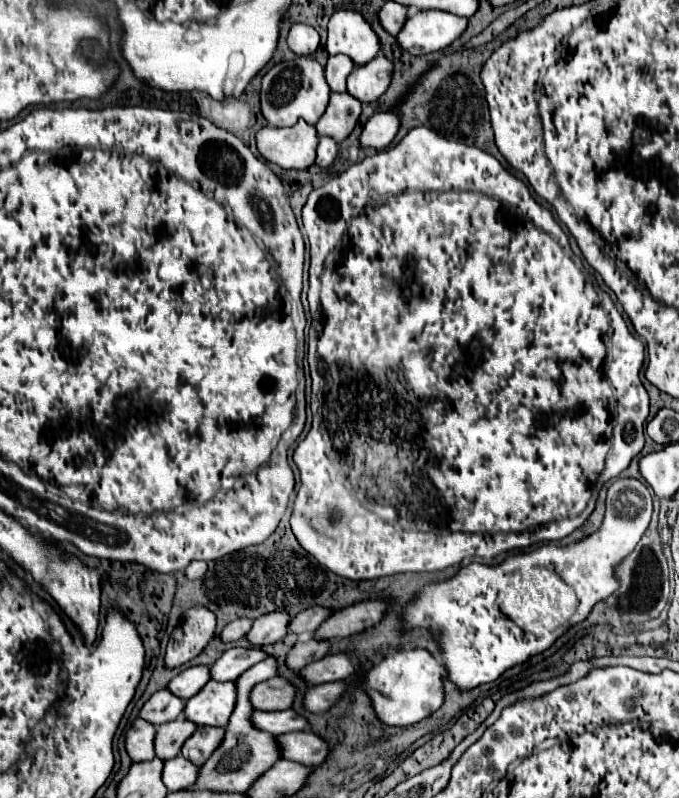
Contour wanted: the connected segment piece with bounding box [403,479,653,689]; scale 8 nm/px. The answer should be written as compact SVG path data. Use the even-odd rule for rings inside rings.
M617 479L615 485L611 485L607 491L607 511L605 511L603 525L597 533L593 533L585 541L579 541L569 547L545 545L535 551L509 556L495 567L471 563L471 565L463 567L453 579L425 587L421 591L421 595L417 597L417 601L407 607L403 623L407 627L427 627L439 639L441 649L443 649L445 667L449 671L449 679L459 689L471 689L481 683L495 681L505 669L509 669L517 663L523 663L551 647L556 639L569 628L569 617L573 613L575 614L570 619L570 625L582 622L597 601L603 601L619 587L619 583L613 577L613 567L623 557L627 557L633 551L633 547L639 543L639 539L643 537L643 533L649 527L651 513L653 513L653 497L651 497L649 487L639 479ZM497 599L501 599L501 611L523 629L517 629L511 621L505 623L505 617L501 617L501 611L495 607Z

